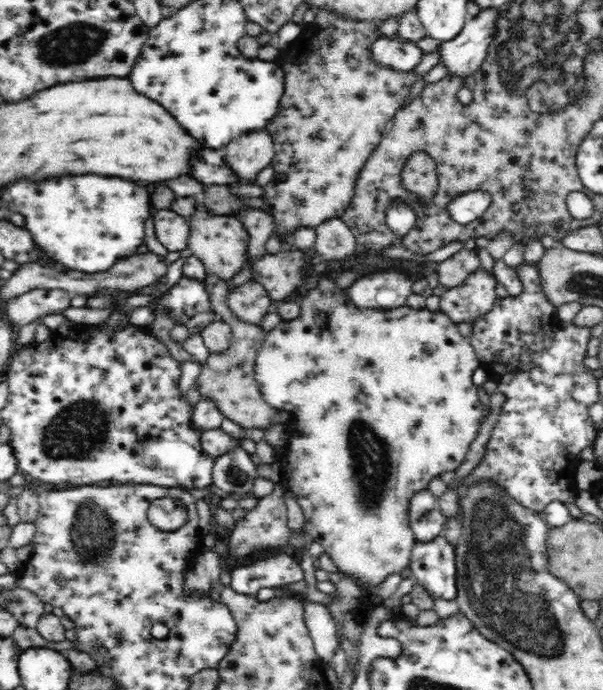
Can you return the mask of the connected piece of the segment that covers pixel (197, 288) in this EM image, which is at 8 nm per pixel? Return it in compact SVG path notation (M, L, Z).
M181 277L150 306L154 314L168 314L174 324L186 326L188 334L200 334L209 324L218 321L204 283L196 277Z

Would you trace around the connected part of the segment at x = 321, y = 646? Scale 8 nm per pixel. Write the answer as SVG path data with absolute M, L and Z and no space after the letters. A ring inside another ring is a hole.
M305 600L305 608L306 626L312 640L314 640L316 653L320 655L320 659L328 663L332 660L339 644L332 615L329 614L328 607L324 604L311 603Z

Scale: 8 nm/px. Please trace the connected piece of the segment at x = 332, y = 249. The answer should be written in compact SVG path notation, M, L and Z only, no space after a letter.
M332 218L321 222L316 227L316 244L314 246L316 252L320 253L324 260L348 260L352 258L354 253L360 251L356 237L350 230L350 227L339 218Z

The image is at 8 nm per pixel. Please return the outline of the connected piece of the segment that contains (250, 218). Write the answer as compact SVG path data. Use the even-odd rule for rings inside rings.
M248 209L243 211L240 217L250 233L250 244L248 244L248 255L250 259L266 252L268 238L276 234L276 219L269 210Z

